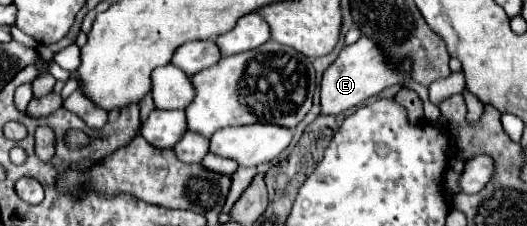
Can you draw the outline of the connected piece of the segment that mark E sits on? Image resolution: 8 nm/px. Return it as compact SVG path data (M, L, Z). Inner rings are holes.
M361 37L357 43L343 47L339 57L323 73L323 79L321 79L321 113L323 115L343 113L343 111L353 109L353 107L365 103L367 99L375 97L385 87L401 85L401 83L407 85L405 73L403 71L395 73L395 69L391 69L391 65L387 65L387 61L383 59L377 45L371 39Z

